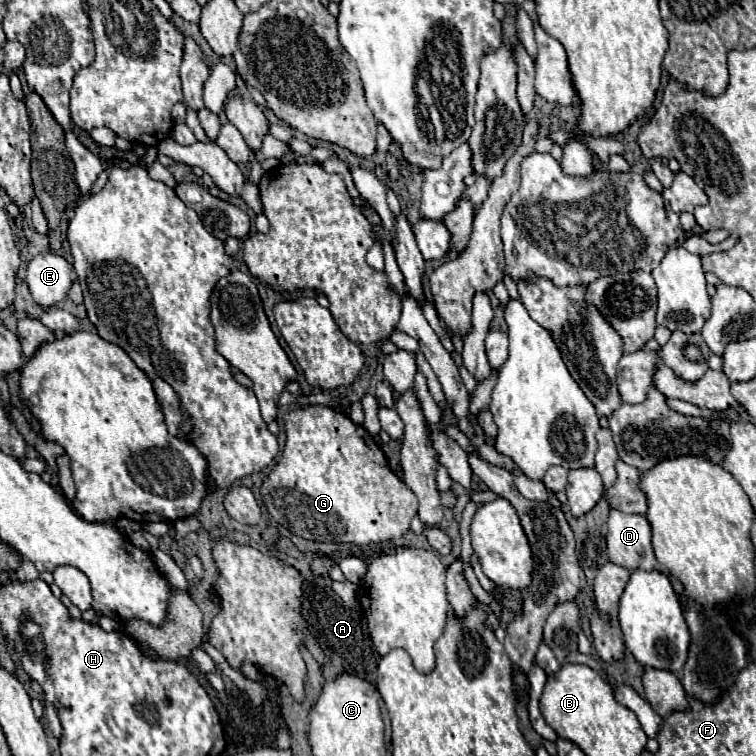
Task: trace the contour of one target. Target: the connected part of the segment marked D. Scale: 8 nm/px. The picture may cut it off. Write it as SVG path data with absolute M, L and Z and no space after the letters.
M610 509L608 535L606 535L610 561L630 571L658 569L658 561L654 557L650 539L652 539L652 527L644 515Z

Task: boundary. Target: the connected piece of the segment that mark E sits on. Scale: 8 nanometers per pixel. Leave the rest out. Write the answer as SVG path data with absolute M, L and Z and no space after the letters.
M58 253L36 255L26 271L26 283L34 301L46 309L66 297L74 277L72 265Z

